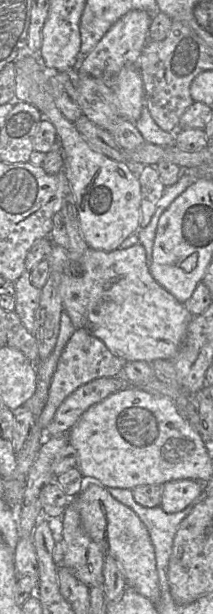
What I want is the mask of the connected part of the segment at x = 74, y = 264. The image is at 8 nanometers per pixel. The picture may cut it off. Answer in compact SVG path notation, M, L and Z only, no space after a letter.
M140 243L110 252L88 248L83 253L71 252L52 244L46 259L50 270L60 274L60 294L64 310L75 329L83 329L101 340L113 355L125 363L135 361L151 363L157 359L172 360L175 357L193 316L185 304L180 303L154 280L146 262L146 251Z

